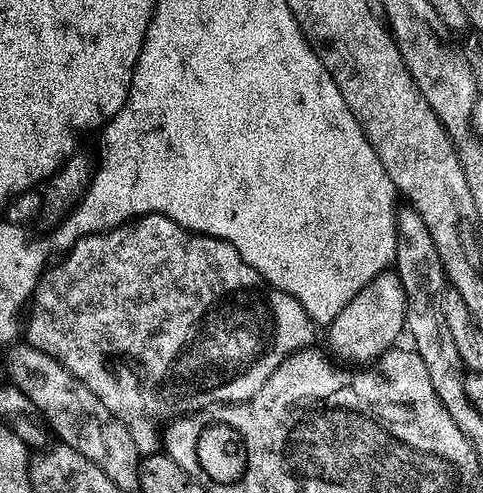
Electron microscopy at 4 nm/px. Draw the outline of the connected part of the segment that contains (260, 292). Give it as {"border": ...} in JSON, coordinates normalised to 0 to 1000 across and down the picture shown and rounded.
{"border":[[[300,434],[296,442],[259,450],[236,467],[222,467],[217,475],[186,475],[180,483],[161,485],[161,493],[145,501],[130,523],[137,525],[114,540],[110,533],[79,568],[79,580],[70,586],[66,611],[58,621],[62,647],[56,653],[52,647],[50,653],[52,692],[83,714],[112,724],[116,732],[124,726],[161,726],[161,694],[170,694],[178,677],[186,677],[186,694],[195,694],[195,686],[203,686],[203,694],[228,694],[228,710],[244,710],[244,718],[269,718],[269,726],[286,734],[286,751],[294,751],[294,783],[302,783],[302,815],[311,815],[311,824],[319,824],[327,840],[356,840],[362,848],[373,848],[445,819],[511,815],[540,787],[547,771],[555,771],[555,763],[571,755],[576,740],[598,718],[652,700],[654,655],[634,639],[629,625],[611,604],[580,592],[567,580],[557,580],[538,560],[538,552],[516,540],[480,495],[453,483],[435,483],[429,475],[389,469],[354,442],[329,434]]]}

